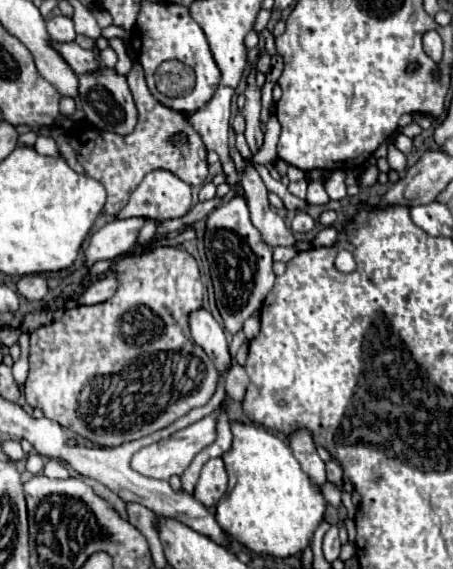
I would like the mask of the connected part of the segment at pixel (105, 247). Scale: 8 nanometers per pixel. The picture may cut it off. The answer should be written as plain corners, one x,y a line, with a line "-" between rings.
129,217
115,219
99,229
91,239
85,251
87,267
91,267
99,259
113,259
127,251
139,237
139,231
147,219
145,217

